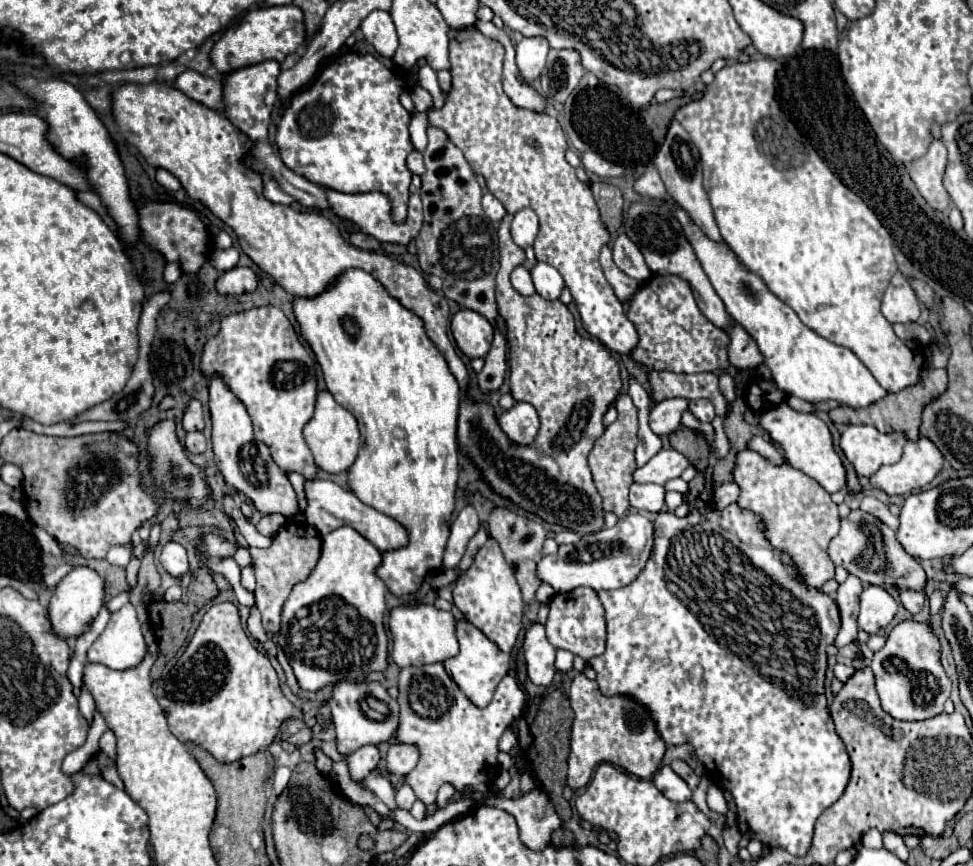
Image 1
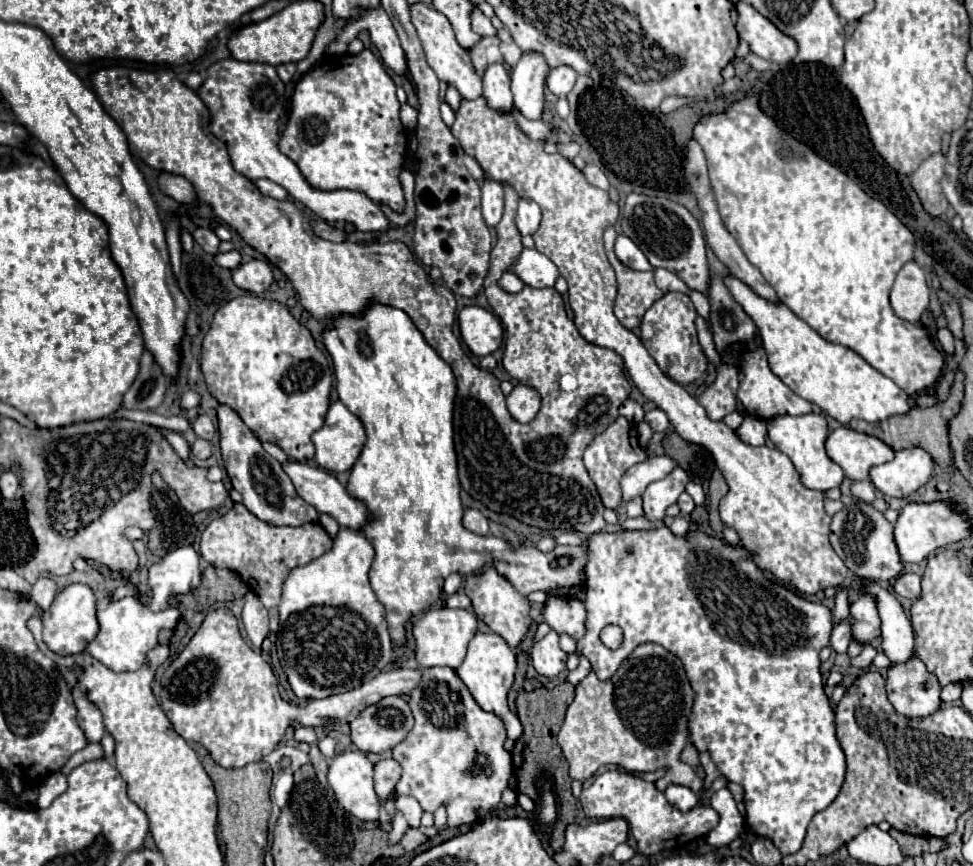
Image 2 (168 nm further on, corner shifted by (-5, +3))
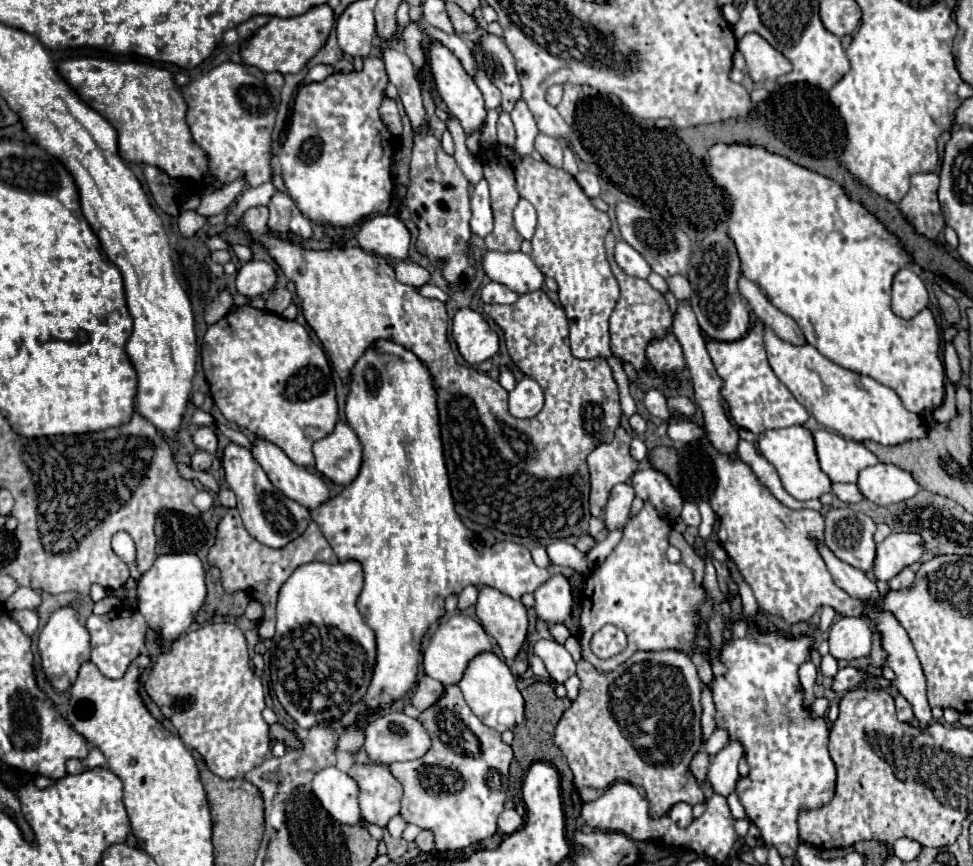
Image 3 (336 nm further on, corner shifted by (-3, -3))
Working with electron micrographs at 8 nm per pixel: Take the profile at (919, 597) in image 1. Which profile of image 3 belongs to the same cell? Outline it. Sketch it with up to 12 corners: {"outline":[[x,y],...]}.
{"outline":[[907,566],[889,580],[891,590],[905,590],[913,584],[915,574]]}

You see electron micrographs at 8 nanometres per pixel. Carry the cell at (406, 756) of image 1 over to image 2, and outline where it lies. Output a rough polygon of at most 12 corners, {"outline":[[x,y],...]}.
{"outline":[[395,758],[375,764],[375,792],[387,798],[397,780],[401,766]]}

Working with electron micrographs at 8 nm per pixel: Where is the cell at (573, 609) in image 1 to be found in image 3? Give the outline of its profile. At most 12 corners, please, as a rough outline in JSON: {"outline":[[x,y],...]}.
{"outline":[[553,574],[533,592],[537,616],[565,622],[573,600],[565,576]]}

